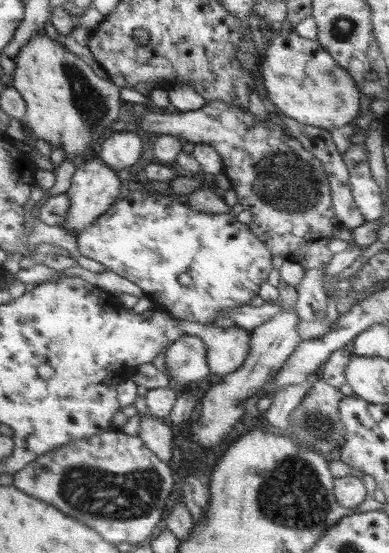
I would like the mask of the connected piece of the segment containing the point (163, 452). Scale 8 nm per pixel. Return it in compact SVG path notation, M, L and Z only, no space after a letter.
M148 412L140 417L140 436L145 444L161 460L172 462L173 456L173 432L171 432L171 423L162 418L158 419Z

